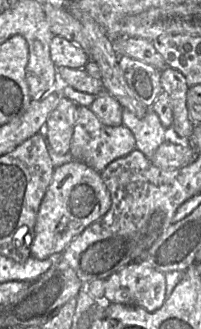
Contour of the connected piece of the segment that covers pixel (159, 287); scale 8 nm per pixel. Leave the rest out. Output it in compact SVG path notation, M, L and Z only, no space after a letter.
M133 262L105 280L103 300L154 312L166 300L165 289L166 280L162 272Z

